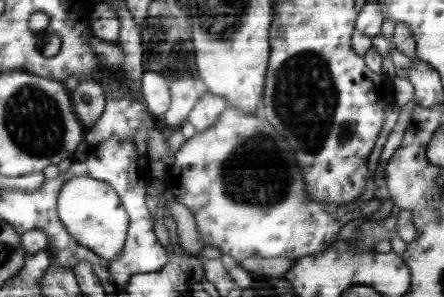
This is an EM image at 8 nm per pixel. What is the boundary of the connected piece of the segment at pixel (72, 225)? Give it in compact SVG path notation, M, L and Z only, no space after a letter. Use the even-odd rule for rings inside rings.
M77 176L62 187L57 198L57 215L79 244L93 249L107 260L119 260L128 235L128 212L110 184L89 176Z

